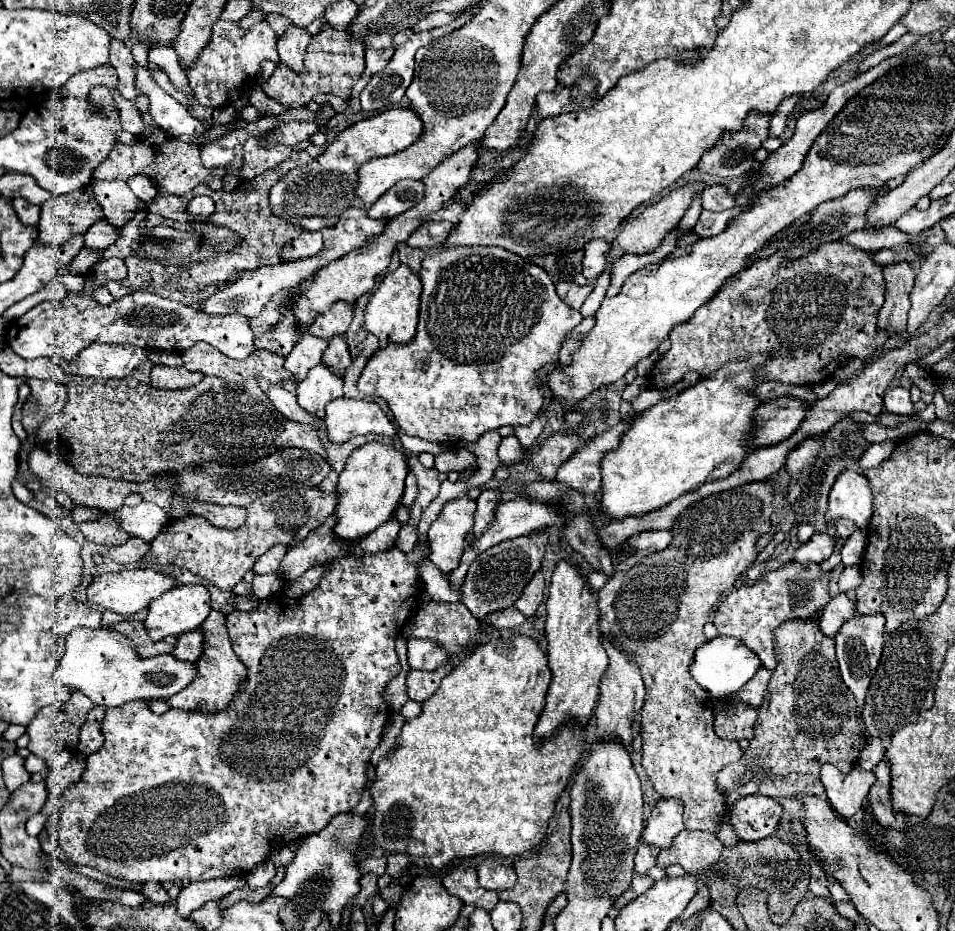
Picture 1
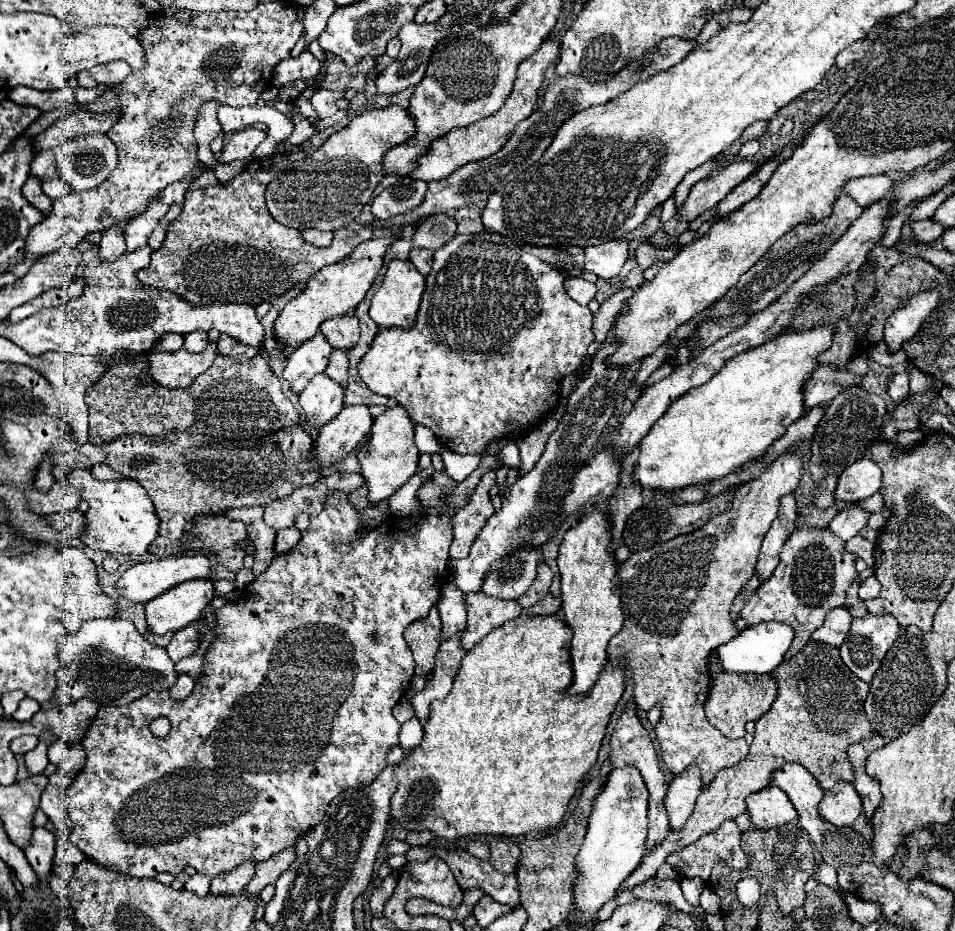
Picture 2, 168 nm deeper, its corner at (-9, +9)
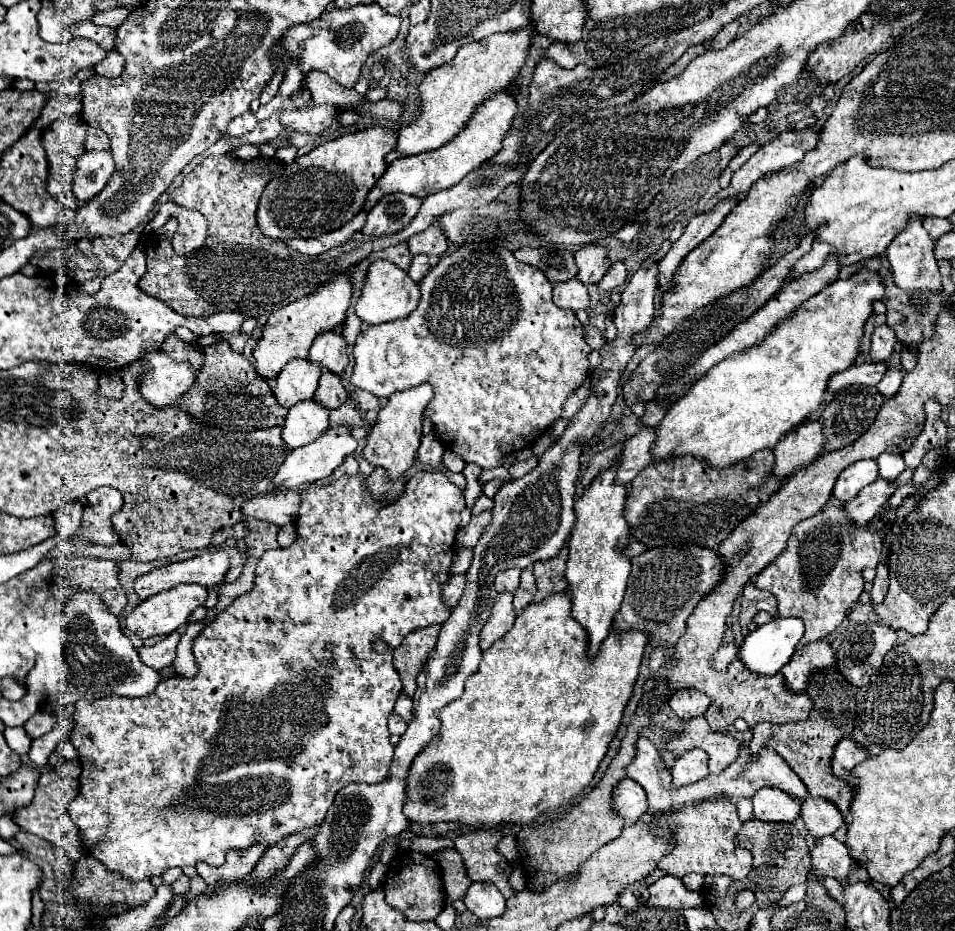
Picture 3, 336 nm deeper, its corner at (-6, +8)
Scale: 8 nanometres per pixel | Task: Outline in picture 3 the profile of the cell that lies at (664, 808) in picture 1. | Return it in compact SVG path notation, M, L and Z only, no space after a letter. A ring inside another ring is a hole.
M702 749L686 751L682 757L676 759L672 767L672 783L674 787L684 787L690 783L696 783L698 779L704 779L708 775L708 757Z

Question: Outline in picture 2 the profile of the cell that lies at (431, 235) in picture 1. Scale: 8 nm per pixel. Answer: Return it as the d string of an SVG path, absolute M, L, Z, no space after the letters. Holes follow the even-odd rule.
M433 214L417 226L417 230L413 234L413 244L417 248L437 250L437 248L445 246L449 240L453 240L455 228L457 228L455 220L449 218L447 214Z

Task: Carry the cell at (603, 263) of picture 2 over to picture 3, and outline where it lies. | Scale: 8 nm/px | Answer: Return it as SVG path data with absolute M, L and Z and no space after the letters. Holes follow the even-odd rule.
M584 245L580 251L574 253L576 259L576 279L582 283L598 283L610 269L608 251L600 245Z

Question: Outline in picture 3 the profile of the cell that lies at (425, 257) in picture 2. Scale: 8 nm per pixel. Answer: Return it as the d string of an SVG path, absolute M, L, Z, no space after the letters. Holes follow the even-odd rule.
M416 255L410 263L410 269L408 269L408 275L420 283L420 279L430 271L430 261L428 261L428 255Z

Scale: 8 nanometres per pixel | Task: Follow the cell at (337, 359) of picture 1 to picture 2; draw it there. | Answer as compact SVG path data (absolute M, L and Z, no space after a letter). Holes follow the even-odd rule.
M333 350L331 352L331 360L329 360L329 366L325 370L325 374L335 380L337 384L341 384L343 388L347 388L347 352L337 352Z

